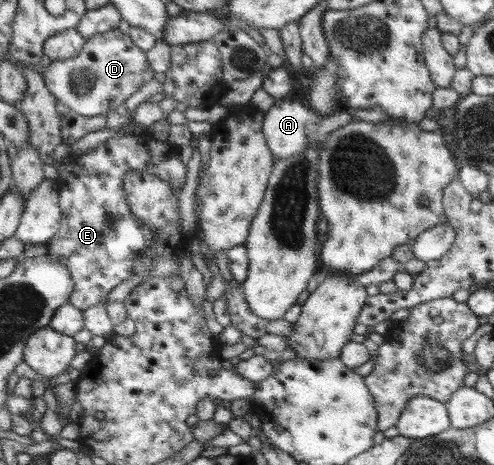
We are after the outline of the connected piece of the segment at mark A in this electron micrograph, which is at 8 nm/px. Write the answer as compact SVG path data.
M291 97L276 99L265 115L264 133L276 160L290 159L296 154L304 154L311 145L328 140L328 136L334 130L343 128L354 121L348 108L341 108L329 117L320 116L311 107L307 108Z

